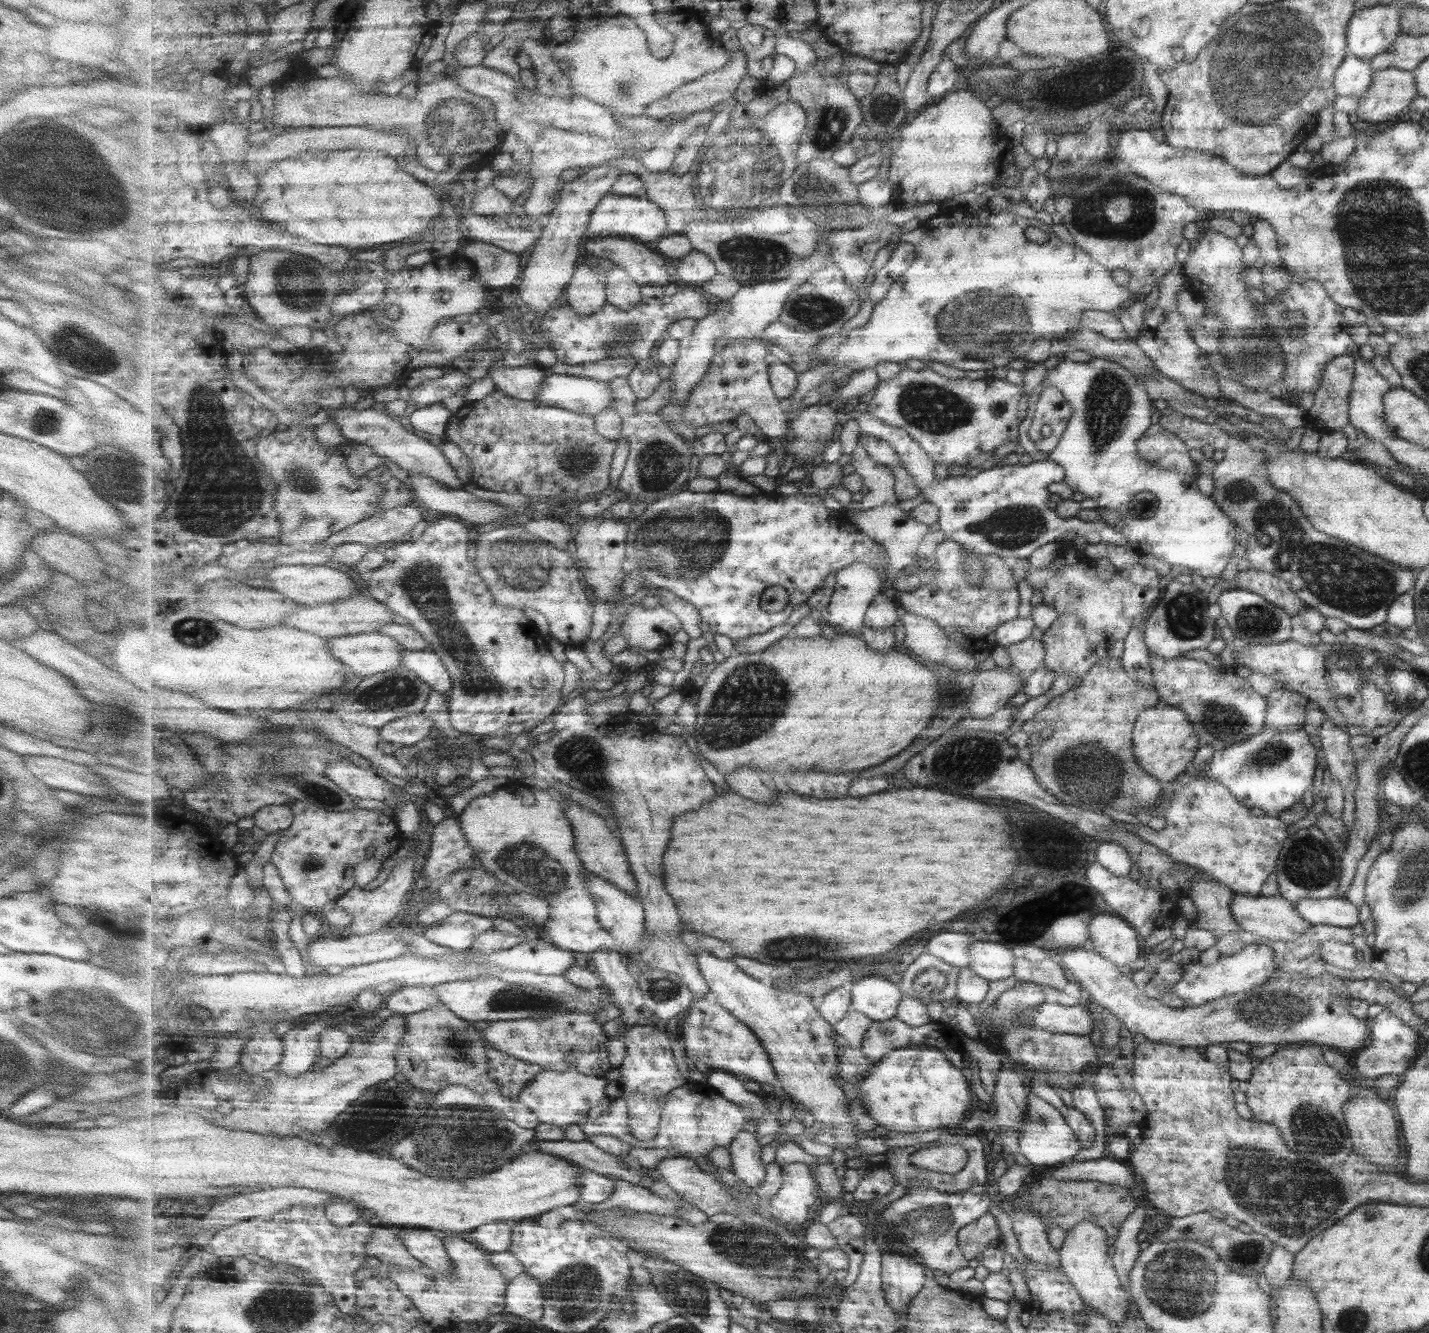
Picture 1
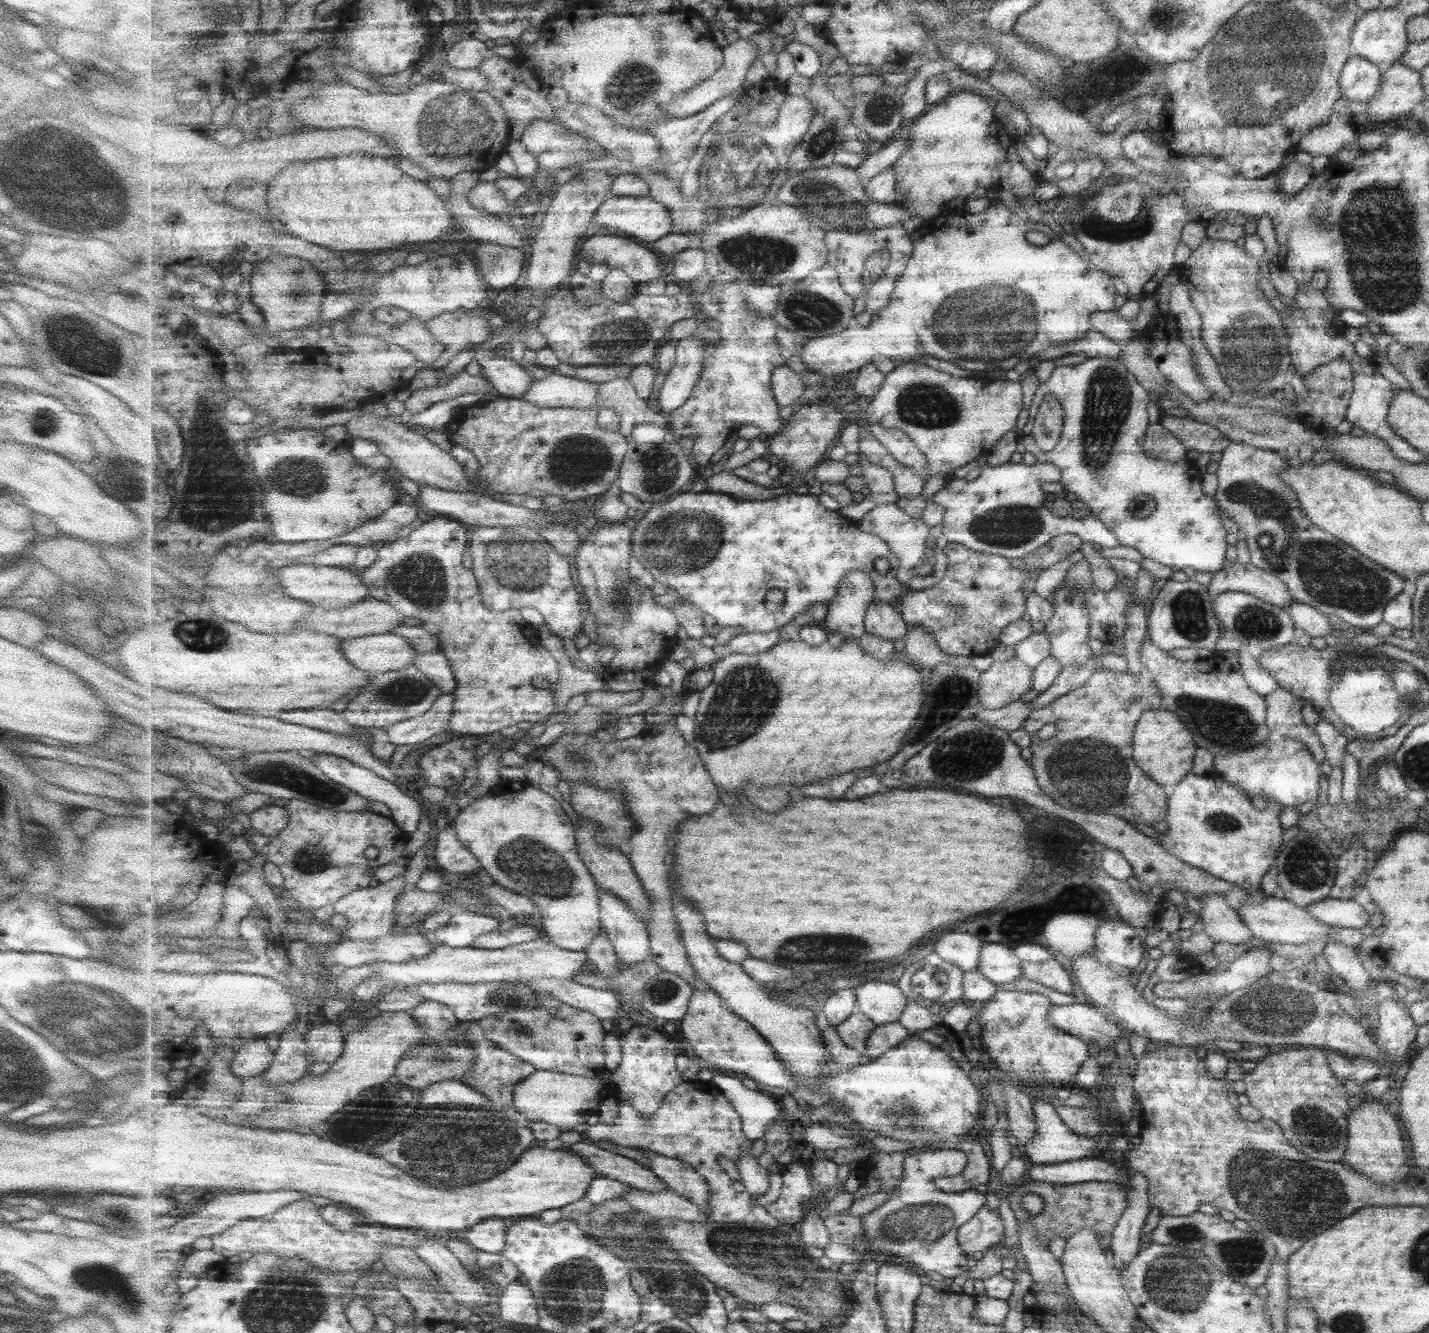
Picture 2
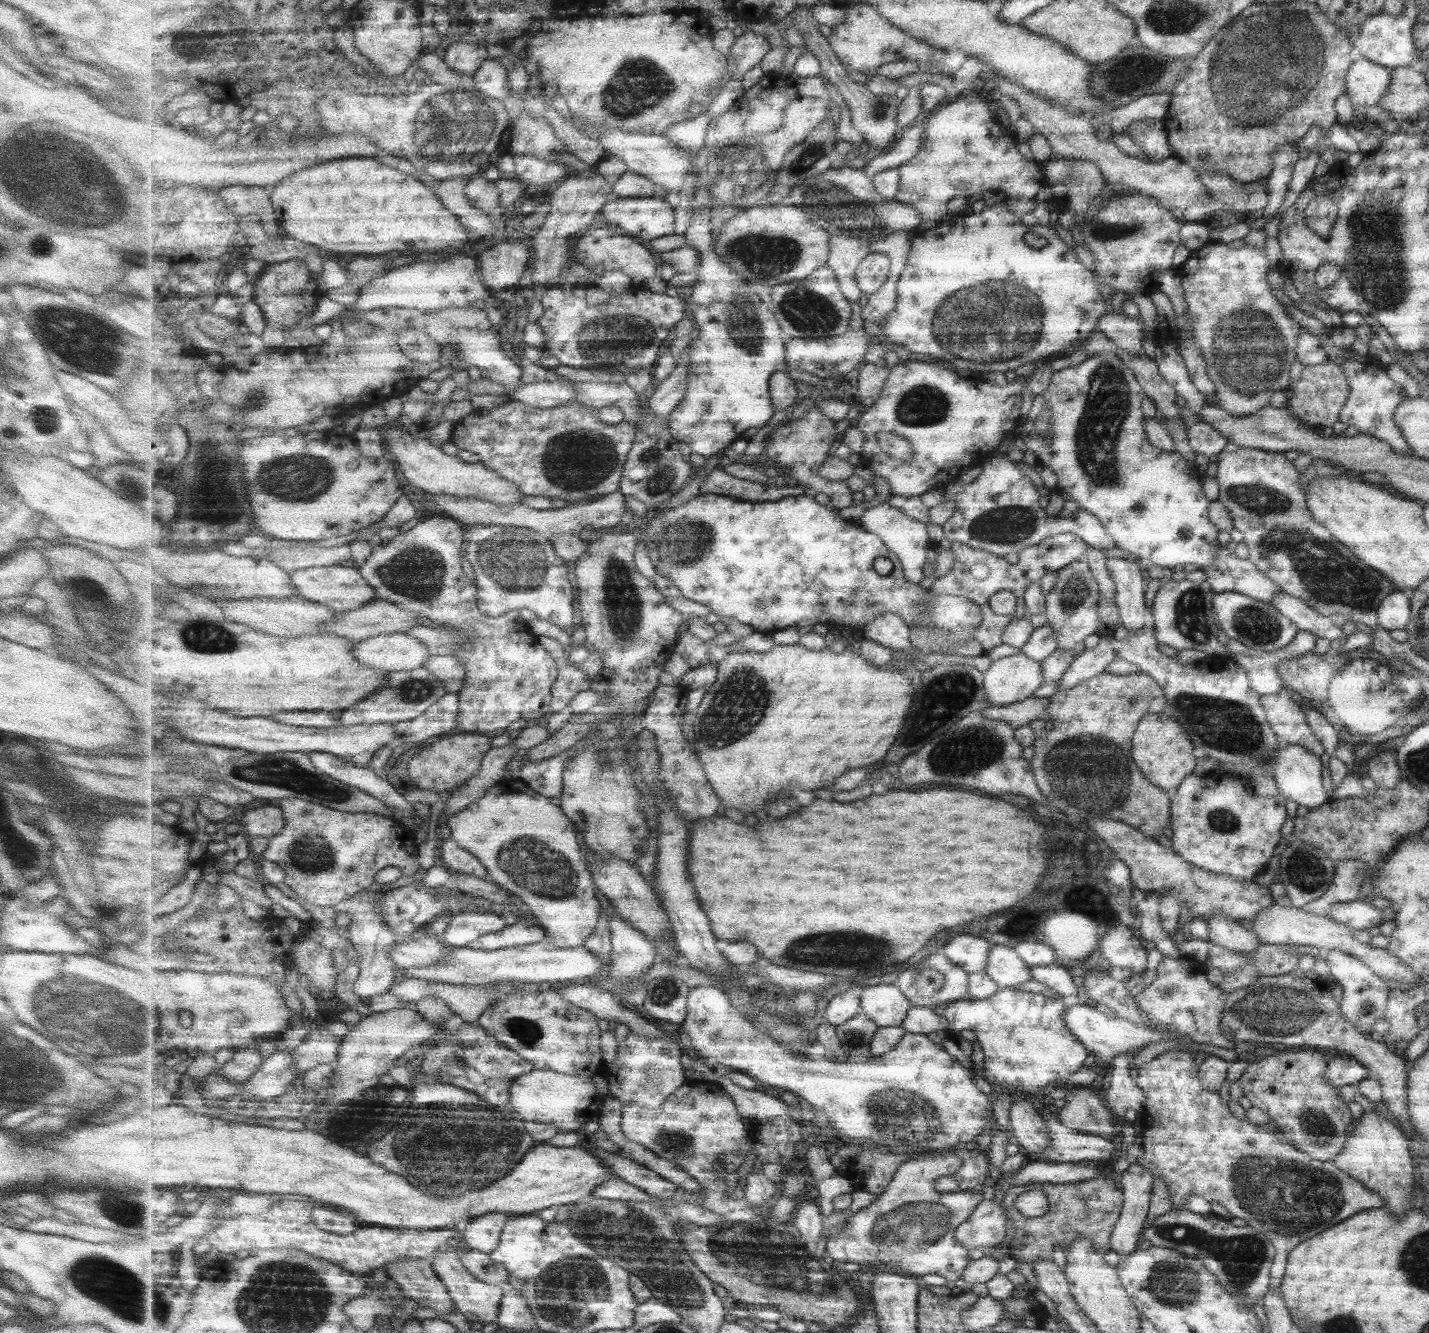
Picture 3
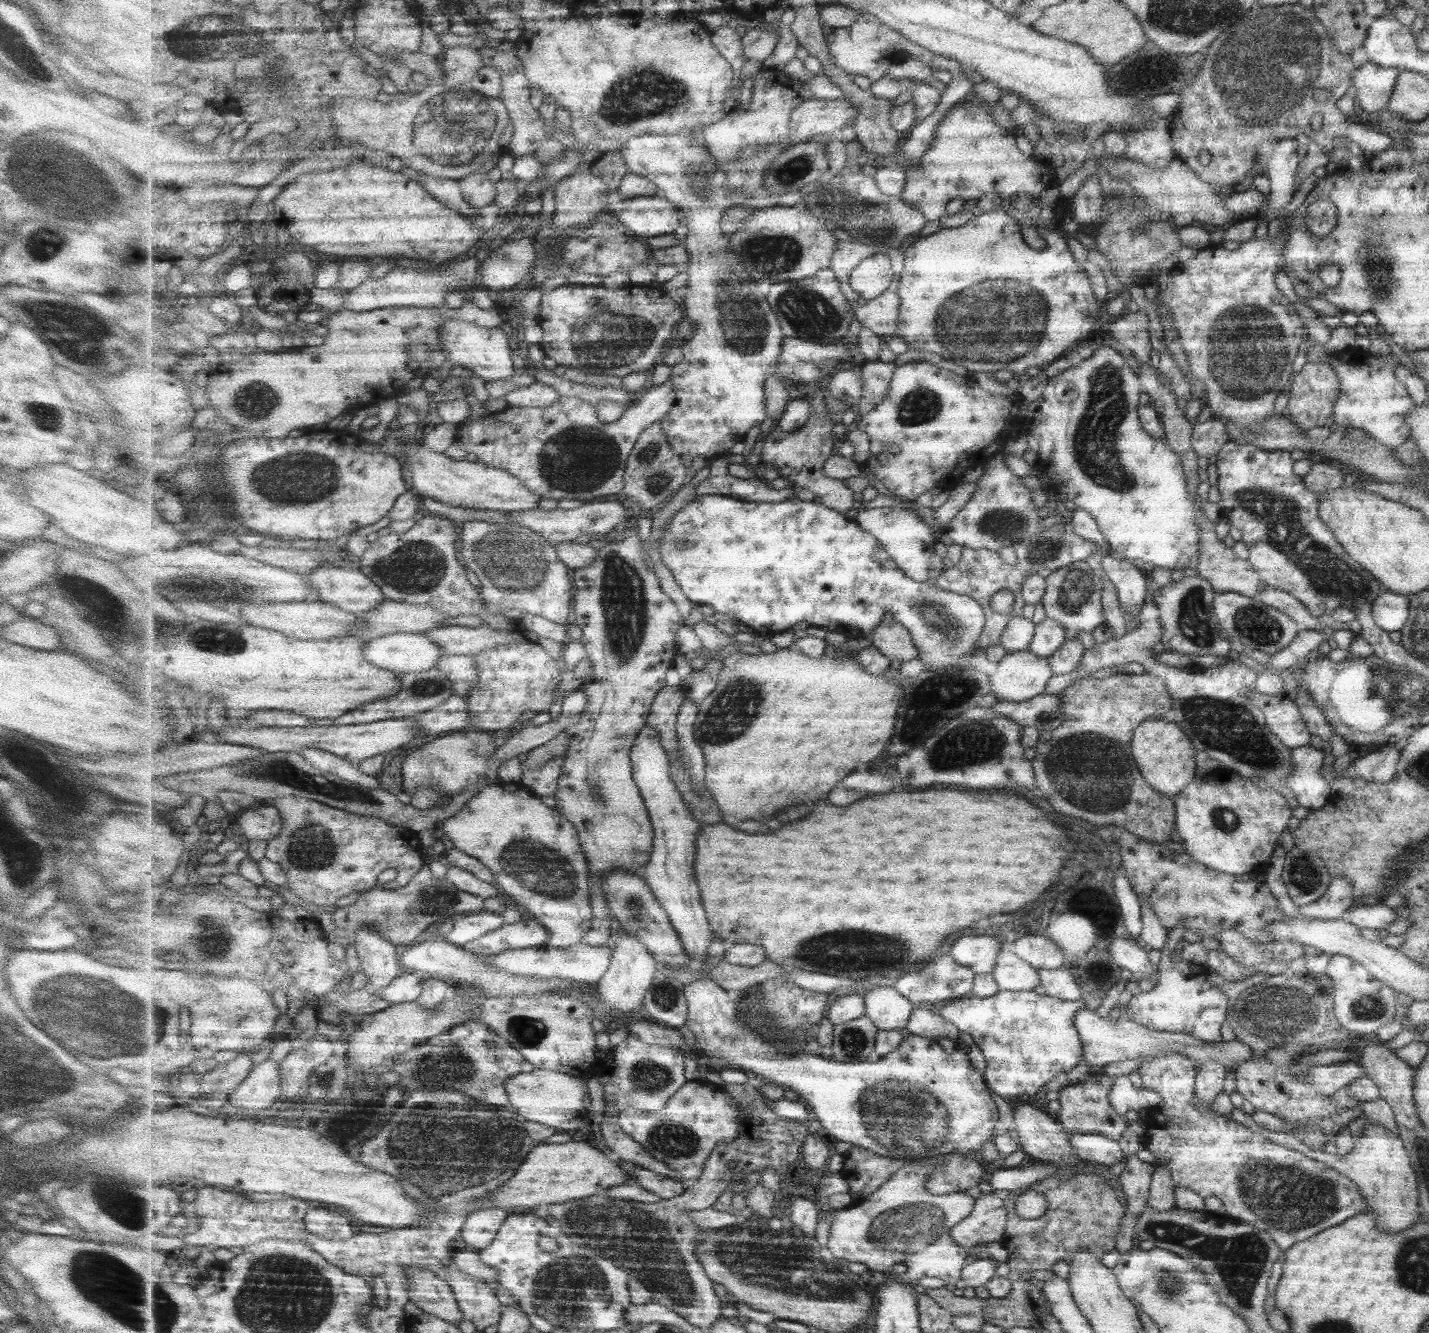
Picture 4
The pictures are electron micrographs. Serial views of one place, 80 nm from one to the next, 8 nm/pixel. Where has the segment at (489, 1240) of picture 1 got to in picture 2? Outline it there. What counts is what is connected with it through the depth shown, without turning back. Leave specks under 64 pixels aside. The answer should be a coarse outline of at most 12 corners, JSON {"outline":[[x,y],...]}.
{"outline":[[501,1217],[467,1229],[465,1240],[482,1252],[505,1249],[507,1227]]}

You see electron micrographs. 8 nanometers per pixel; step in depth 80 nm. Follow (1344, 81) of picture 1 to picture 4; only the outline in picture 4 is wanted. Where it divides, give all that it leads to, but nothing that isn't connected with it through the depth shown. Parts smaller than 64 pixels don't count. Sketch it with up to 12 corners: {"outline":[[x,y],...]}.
{"outline":[[1369,61],[1355,67],[1353,100],[1371,119],[1387,109],[1399,73]]}

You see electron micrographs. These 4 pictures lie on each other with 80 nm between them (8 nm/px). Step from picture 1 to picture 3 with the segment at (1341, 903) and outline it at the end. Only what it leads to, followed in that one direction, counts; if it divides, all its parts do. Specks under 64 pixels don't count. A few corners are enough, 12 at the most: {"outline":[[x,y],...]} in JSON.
{"outline":[[1360,900],[1337,903],[1325,917],[1350,930],[1383,923],[1380,910]]}

